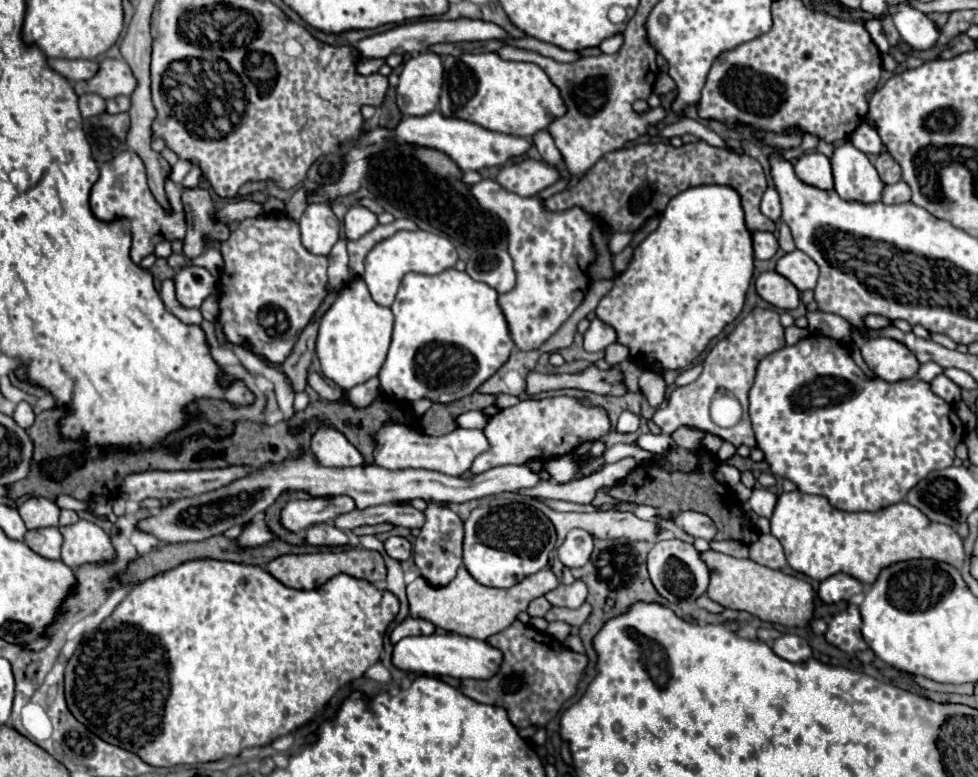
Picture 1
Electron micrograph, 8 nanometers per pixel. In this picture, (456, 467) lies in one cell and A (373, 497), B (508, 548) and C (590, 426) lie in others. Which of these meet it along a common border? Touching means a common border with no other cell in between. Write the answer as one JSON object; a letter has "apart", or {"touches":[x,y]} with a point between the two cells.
{"A":{"touches":[417,468]},"B":"apart","C":{"touches":[482,451]}}

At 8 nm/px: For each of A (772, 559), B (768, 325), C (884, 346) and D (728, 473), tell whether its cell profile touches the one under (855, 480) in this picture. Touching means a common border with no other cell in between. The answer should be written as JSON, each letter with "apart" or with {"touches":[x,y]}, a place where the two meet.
{"A":"apart","B":{"touches":[748,394]},"C":{"touches":[893,382]},"D":"apart"}

